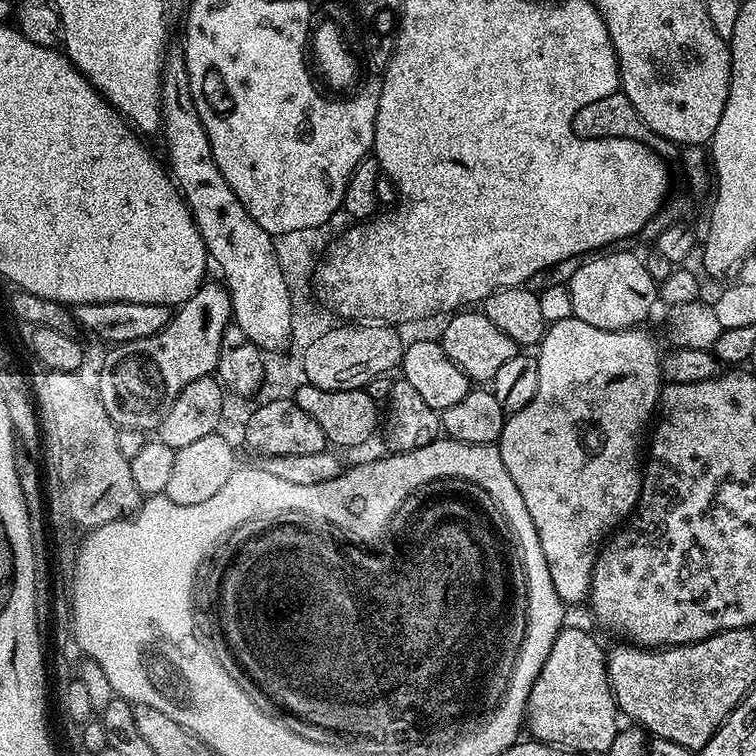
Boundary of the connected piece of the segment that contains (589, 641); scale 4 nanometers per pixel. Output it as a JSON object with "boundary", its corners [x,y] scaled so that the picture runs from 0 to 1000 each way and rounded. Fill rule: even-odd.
{"boundary":[[[747,828],[733,844],[728,870],[712,892],[698,925],[696,963],[716,984],[749,989],[753,996],[803,996],[817,967],[817,938],[804,906],[800,858],[772,831]]]}

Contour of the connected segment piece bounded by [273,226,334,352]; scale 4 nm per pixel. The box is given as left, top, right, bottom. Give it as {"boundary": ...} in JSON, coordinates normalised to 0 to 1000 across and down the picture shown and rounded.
{"boundary":[[[405,300],[398,304],[380,306],[376,310],[361,313],[364,340],[373,354],[374,366],[378,368],[380,378],[390,390],[390,402],[385,418],[385,459],[394,466],[401,466],[410,455],[431,442],[440,431],[440,422],[427,410],[421,410],[419,405],[410,397],[405,397],[399,390],[410,384],[410,374],[417,361],[423,335],[427,335],[438,321],[439,310],[437,302]]]}

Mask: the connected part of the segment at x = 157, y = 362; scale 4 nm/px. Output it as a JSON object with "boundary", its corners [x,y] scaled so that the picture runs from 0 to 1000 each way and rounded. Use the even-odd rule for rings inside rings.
{"boundary":[[[271,373],[265,382],[229,411],[228,425],[198,447],[167,452],[142,462],[132,504],[124,512],[155,567],[175,567],[196,574],[210,567],[225,537],[257,505],[286,491],[288,463],[307,422],[307,389],[295,374]]]}

